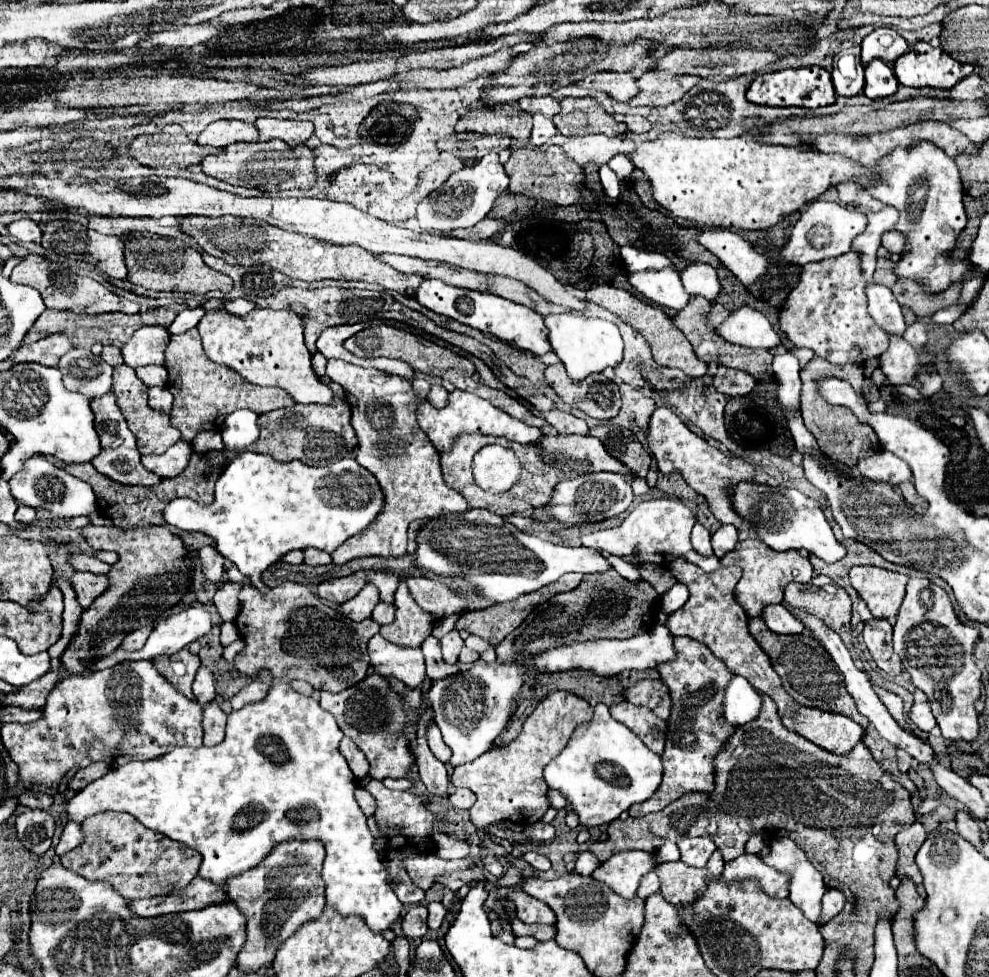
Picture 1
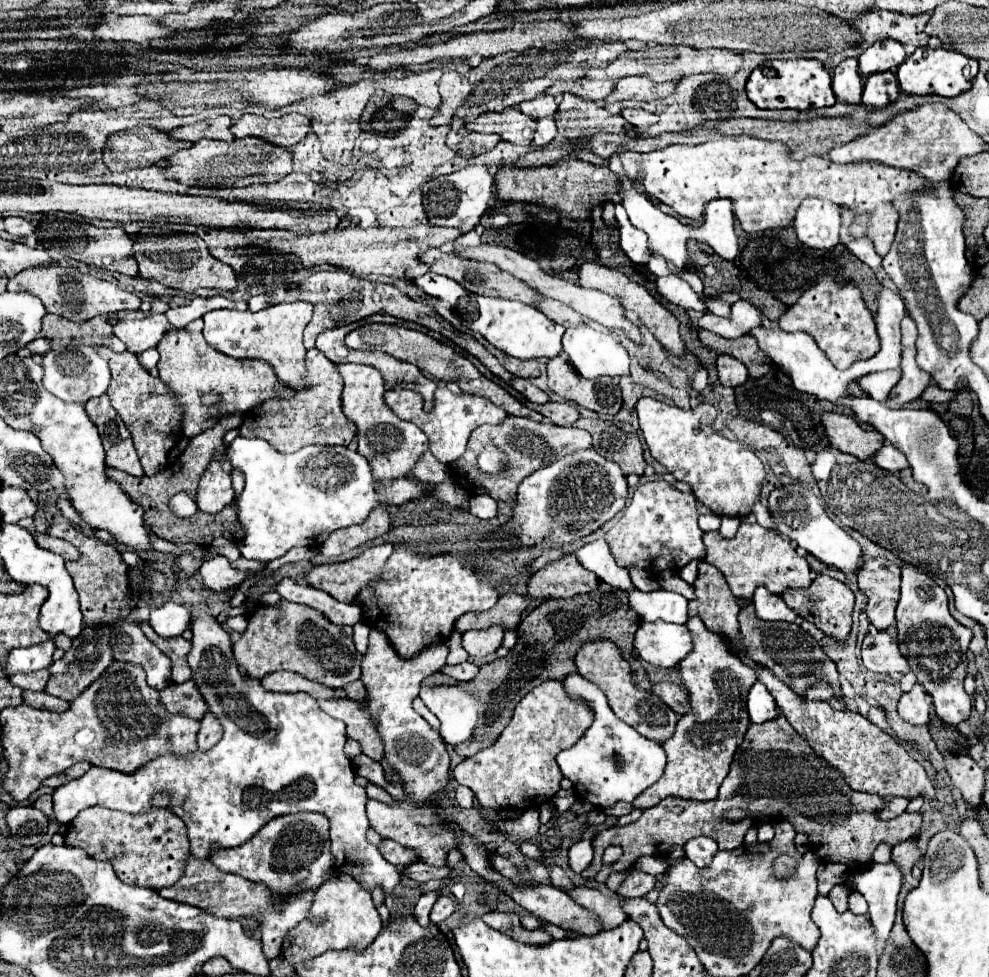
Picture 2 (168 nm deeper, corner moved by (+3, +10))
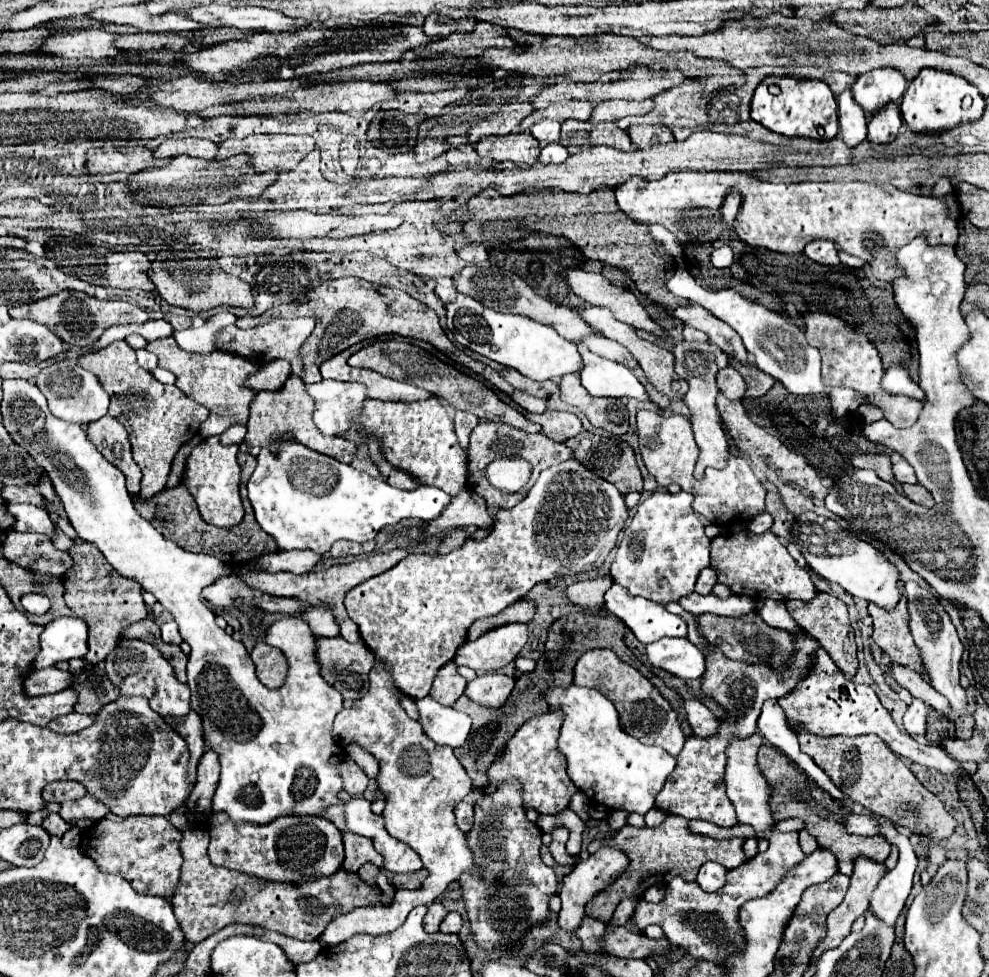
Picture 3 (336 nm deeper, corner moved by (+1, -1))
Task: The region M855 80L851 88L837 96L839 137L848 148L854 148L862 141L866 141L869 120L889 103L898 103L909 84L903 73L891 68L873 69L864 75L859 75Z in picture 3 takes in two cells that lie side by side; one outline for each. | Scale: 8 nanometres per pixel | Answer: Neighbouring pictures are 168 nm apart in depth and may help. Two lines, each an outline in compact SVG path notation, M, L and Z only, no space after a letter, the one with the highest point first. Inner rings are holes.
M891 68L873 69L864 75L859 75L855 80L851 85L852 97L854 102L864 110L867 120L871 120L889 103L898 103L909 84L903 73Z
M851 88L837 96L839 137L848 148L854 148L867 139L867 120L864 110L854 102Z

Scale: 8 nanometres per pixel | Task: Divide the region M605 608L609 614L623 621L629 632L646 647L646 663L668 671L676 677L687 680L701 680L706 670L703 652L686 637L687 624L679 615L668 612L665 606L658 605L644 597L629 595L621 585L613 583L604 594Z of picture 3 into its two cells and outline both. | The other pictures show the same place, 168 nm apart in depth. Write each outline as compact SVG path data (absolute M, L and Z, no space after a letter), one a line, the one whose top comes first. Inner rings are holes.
M613 583L612 587L606 591L604 599L605 608L609 614L623 621L627 630L632 632L636 639L644 645L654 643L654 641L665 637L681 638L687 636L687 624L681 616L673 615L673 613L665 609L665 606L658 605L658 603L644 599L644 597L629 595L623 587L617 583Z
M665 637L645 645L646 663L687 680L701 680L706 670L703 652L687 637Z

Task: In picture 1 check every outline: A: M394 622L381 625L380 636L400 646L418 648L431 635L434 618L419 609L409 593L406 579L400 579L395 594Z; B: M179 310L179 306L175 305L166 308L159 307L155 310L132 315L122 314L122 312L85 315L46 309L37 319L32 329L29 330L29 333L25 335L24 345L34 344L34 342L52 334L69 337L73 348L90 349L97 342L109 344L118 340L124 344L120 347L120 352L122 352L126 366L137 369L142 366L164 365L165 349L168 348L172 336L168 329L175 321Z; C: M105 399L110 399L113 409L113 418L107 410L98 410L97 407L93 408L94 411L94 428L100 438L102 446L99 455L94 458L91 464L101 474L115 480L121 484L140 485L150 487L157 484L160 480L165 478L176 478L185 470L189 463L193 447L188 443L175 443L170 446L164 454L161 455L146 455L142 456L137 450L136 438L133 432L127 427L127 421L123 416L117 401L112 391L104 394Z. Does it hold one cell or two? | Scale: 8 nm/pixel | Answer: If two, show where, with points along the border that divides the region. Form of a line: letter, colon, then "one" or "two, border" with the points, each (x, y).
A: one
B: two, border (168, 328), (155, 324), (143, 325), (124, 343)
C: two, border (142, 456), (140, 458), (142, 464), (162, 478)

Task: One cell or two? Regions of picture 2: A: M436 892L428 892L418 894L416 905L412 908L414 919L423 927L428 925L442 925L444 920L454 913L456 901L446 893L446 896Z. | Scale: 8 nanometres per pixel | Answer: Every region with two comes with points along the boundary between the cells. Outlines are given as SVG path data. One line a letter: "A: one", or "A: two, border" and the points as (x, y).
A: two, border (439, 894), (428, 914), (431, 923)

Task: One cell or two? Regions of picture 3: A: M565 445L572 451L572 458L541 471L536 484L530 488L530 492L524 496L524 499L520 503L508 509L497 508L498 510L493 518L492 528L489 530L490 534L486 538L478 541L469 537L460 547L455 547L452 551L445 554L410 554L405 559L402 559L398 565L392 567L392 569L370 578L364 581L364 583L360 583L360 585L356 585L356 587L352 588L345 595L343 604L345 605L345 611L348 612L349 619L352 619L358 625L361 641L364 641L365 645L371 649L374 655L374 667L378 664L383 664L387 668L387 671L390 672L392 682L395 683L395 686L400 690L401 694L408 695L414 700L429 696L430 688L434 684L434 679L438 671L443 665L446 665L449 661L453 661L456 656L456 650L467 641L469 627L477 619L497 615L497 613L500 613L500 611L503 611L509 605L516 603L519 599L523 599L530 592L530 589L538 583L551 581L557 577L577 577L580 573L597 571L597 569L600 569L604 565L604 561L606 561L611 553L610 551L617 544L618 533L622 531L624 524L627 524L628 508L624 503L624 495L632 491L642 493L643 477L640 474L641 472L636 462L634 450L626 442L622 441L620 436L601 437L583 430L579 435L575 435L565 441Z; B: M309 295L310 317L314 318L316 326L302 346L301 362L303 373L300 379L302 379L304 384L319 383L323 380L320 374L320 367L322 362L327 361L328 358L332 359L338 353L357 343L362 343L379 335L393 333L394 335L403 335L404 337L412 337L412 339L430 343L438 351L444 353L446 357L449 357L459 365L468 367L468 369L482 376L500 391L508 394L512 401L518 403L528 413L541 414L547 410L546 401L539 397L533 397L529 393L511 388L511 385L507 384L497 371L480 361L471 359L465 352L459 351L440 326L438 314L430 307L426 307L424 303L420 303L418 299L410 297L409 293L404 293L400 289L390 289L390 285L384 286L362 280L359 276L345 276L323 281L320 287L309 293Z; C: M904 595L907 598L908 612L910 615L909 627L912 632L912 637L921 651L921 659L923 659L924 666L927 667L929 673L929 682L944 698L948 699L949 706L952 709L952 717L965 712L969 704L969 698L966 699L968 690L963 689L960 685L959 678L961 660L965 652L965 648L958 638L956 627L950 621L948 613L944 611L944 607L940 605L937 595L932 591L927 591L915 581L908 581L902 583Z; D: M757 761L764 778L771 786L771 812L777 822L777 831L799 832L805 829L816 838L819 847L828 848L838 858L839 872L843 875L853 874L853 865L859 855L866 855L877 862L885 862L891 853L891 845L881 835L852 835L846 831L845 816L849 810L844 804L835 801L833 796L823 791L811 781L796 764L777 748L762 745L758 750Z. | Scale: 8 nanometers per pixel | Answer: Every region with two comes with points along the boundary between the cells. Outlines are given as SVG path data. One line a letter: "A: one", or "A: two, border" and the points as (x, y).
A: two, border (572, 458), (574, 457), (594, 473), (610, 482), (623, 495)
B: one
C: one
D: two, border (778, 820), (798, 817), (804, 822), (805, 828)

